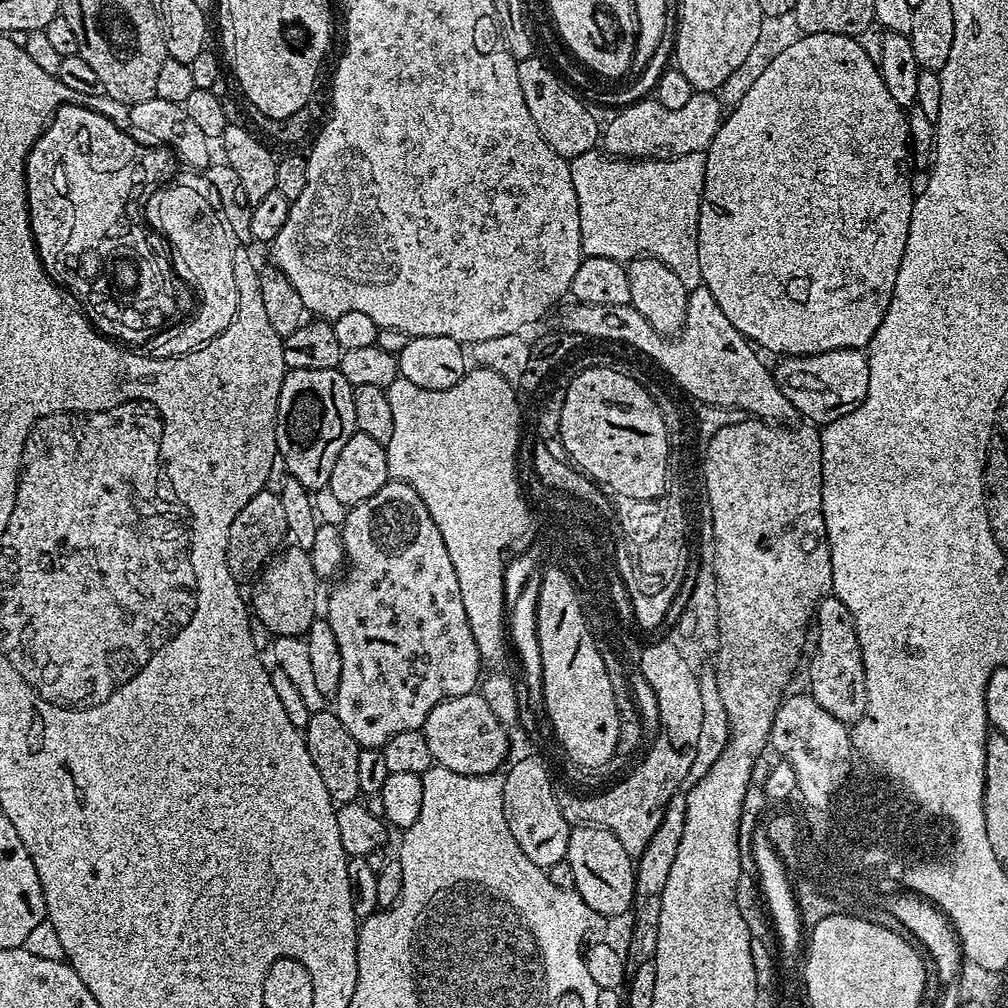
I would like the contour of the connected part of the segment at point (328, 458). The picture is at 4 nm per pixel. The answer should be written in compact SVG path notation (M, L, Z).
M339 368L285 371L276 411L276 451L287 475L309 493L327 489L334 461L356 431L352 389Z

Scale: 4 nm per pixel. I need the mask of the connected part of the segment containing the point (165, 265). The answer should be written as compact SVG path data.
M61 104L60 109L52 115L48 125L44 127L43 134L34 142L34 146L28 152L28 160L24 163L24 177L28 191L28 217L32 227L32 237L36 243L36 253L40 256L41 262L44 263L48 277L67 289L81 305L88 304L86 315L93 325L103 326L102 331L105 336L115 338L120 342L132 342L128 340L143 342L147 340L151 333L165 327L173 319L171 316L176 312L178 277L172 270L170 253L160 233L153 232L144 216L144 207L149 194L155 188L159 188L161 184L171 180L174 175L172 160L174 161L174 156L169 149L163 146L153 146L148 142L141 142L135 135L129 134L121 125L110 122L102 114L94 114L94 110L86 110L82 106Z

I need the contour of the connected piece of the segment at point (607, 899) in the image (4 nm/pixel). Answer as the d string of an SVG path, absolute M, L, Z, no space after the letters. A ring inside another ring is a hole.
M594 824L572 828L566 857L574 870L574 888L599 917L620 916L633 907L636 899L636 869L633 857L610 830Z

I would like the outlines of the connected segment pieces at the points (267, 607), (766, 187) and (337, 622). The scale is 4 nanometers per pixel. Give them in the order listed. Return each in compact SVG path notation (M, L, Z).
M284 546L260 569L251 585L250 608L262 618L273 637L304 636L318 619L316 612L316 584L318 577L309 556L309 549Z
M804 34L799 38L786 45L753 78L740 101L720 121L718 134L714 134L706 149L706 178L698 214L698 262L703 287L714 294L714 302L734 322L734 330L751 340L757 349L765 353L780 352L781 357L822 354L839 348L867 349L890 306L898 266L902 266L902 254L906 250L914 199L912 168L908 165L908 120L904 117L907 115L886 91L886 82L882 82L873 53L871 56L859 39L842 34Z
M389 479L388 483L382 486L382 490L378 490L378 494L370 494L366 502L351 505L347 512L348 517L340 528L346 567L328 596L328 613L326 613L328 625L334 630L334 638L338 641L338 652L342 654L342 682L338 682L334 711L342 726L350 730L350 738L354 738L354 742L358 742L361 749L383 749L390 742L390 738L394 738L394 734L402 734L402 730L423 729L430 710L434 710L434 706L438 706L443 700L477 691L482 680L482 672L480 674L482 657L467 618L466 606L462 602L462 586L458 584L458 574L454 562L451 561L450 550L446 548L446 542L442 540L442 534L418 490L414 490L414 486L410 486L405 480Z

